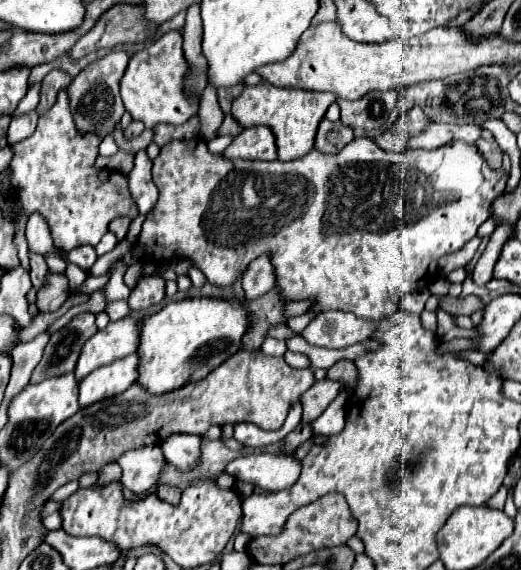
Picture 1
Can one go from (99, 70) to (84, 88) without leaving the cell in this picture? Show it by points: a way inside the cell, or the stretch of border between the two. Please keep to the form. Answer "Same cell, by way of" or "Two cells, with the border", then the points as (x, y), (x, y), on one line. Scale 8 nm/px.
Same cell, by way of (91, 80)

